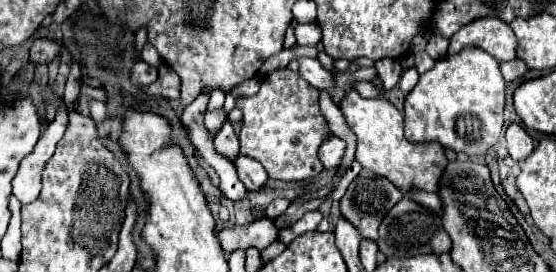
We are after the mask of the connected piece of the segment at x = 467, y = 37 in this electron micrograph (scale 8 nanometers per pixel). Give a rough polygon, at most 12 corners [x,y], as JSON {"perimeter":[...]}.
{"perimeter":[[498,17],[458,29],[448,53],[476,45],[498,61],[516,57],[516,37]]}

